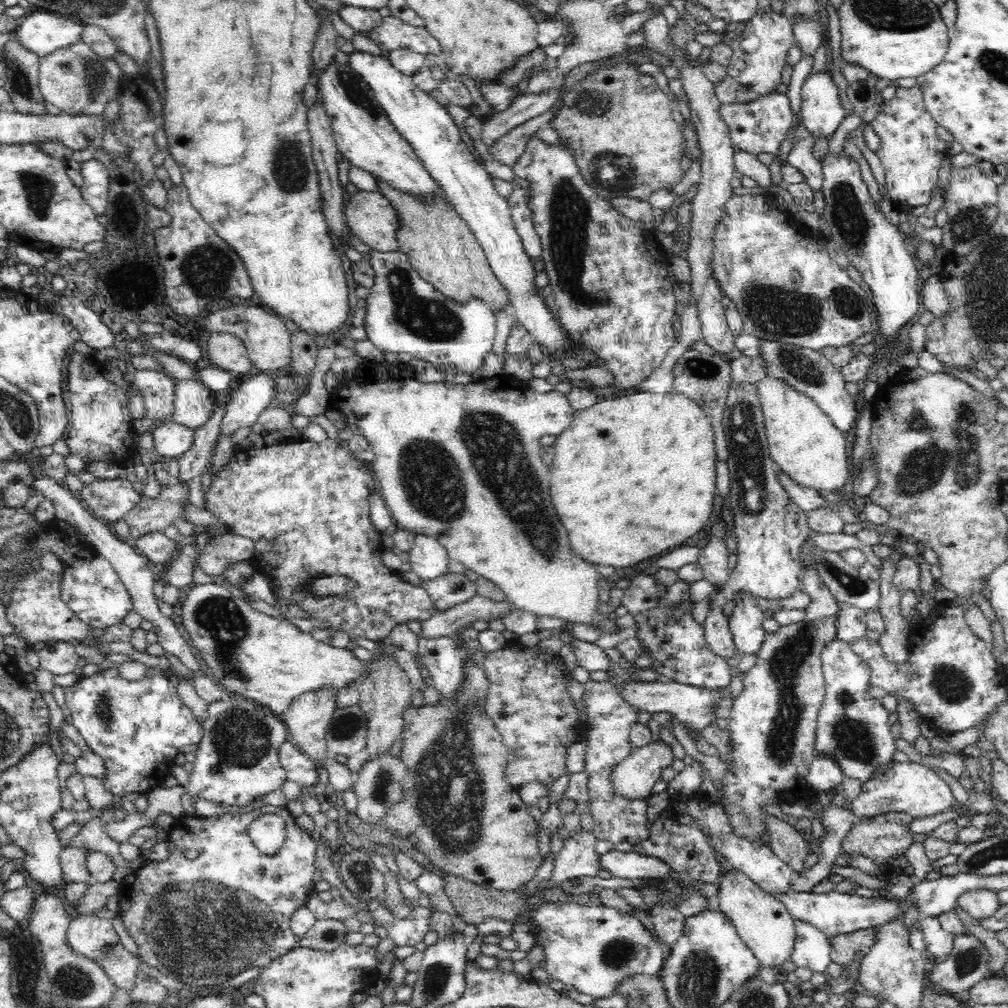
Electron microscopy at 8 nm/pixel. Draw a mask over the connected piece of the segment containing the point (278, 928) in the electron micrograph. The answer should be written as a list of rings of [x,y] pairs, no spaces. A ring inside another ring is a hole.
[[[265,804],[260,808],[236,809],[235,813],[227,812],[222,816],[209,817],[191,817],[183,814],[175,819],[172,825],[167,830],[168,850],[170,854],[166,860],[157,862],[149,861],[142,865],[139,869],[134,870],[122,879],[122,888],[119,894],[119,910],[118,914],[122,918],[122,924],[127,930],[127,933],[133,938],[138,947],[139,957],[143,962],[158,969],[160,973],[171,978],[182,978],[183,983],[188,986],[188,982],[192,984],[202,984],[207,986],[221,985],[229,979],[233,979],[237,974],[240,974],[254,966],[268,966],[268,962],[273,962],[279,956],[290,952],[294,947],[298,946],[298,940],[295,934],[290,930],[290,918],[292,914],[307,904],[307,900],[315,894],[314,886],[314,862],[316,862],[316,842],[312,839],[311,834],[308,834],[302,827],[296,825],[295,817],[288,811],[286,807],[274,806]],[[272,813],[282,817],[288,824],[288,839],[286,851],[284,854],[276,856],[264,855],[254,846],[248,834],[248,827],[253,820],[256,820],[262,814]],[[186,849],[197,850],[198,856],[194,860],[190,860],[183,854]]]

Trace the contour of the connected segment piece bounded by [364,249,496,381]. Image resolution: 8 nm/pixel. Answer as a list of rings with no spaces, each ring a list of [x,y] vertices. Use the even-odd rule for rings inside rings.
[[[370,250],[370,264],[374,267],[374,284],[370,288],[370,294],[366,300],[364,328],[367,339],[385,352],[406,352],[416,359],[430,362],[438,371],[448,369],[457,370],[468,376],[471,381],[486,380],[480,375],[480,367],[484,356],[492,353],[494,336],[496,336],[496,315],[494,311],[482,300],[470,300],[468,303],[456,303],[447,299],[424,280],[418,271],[408,261],[408,255],[398,250],[394,252],[380,252]]]

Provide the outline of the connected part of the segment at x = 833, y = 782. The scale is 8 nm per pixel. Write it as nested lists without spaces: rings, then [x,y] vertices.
[[[815,755],[810,767],[807,782],[810,789],[818,794],[832,792],[830,790],[844,781],[845,776],[838,763],[828,755]]]

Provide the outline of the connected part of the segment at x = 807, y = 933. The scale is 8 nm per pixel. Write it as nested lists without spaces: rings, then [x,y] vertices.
[[[795,920],[796,940],[790,959],[799,967],[809,968],[813,972],[828,970],[831,960],[830,941],[808,921]]]

